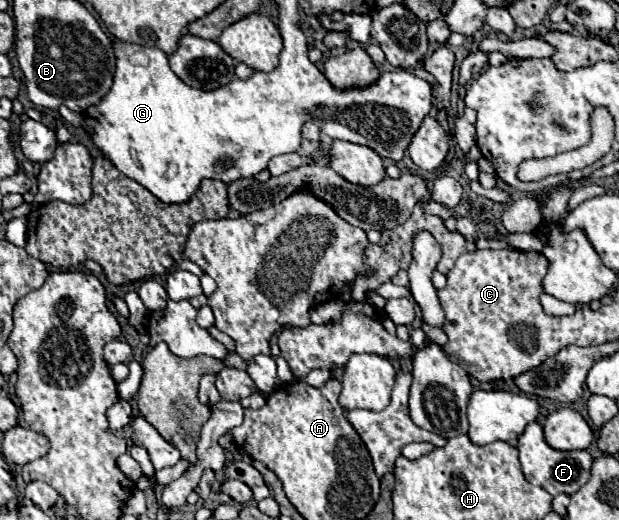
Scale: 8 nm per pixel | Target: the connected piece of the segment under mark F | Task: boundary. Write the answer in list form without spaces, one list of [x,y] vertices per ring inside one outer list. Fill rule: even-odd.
[[[538,422],[528,424],[524,434],[518,438],[518,452],[520,452],[520,462],[522,462],[522,470],[524,470],[526,480],[534,486],[542,486],[552,496],[574,494],[590,478],[592,456],[586,450],[560,452],[560,450],[550,448],[544,440],[544,432],[542,432],[542,426]]]

